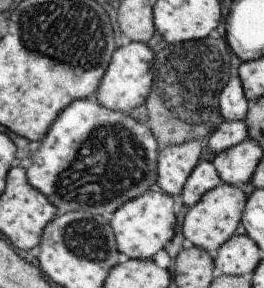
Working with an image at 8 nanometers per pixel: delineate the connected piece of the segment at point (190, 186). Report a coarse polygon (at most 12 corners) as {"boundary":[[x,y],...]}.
{"boundary":[[200,160],[181,198],[193,206],[222,183],[215,164]]}

